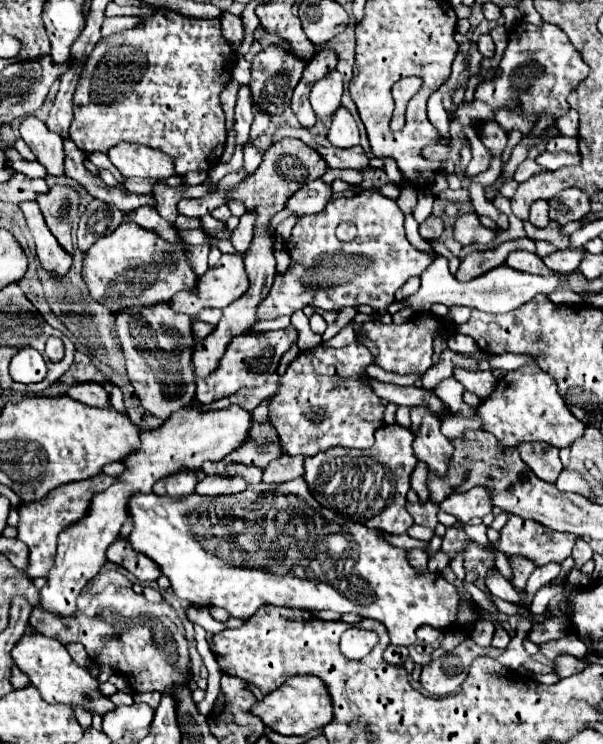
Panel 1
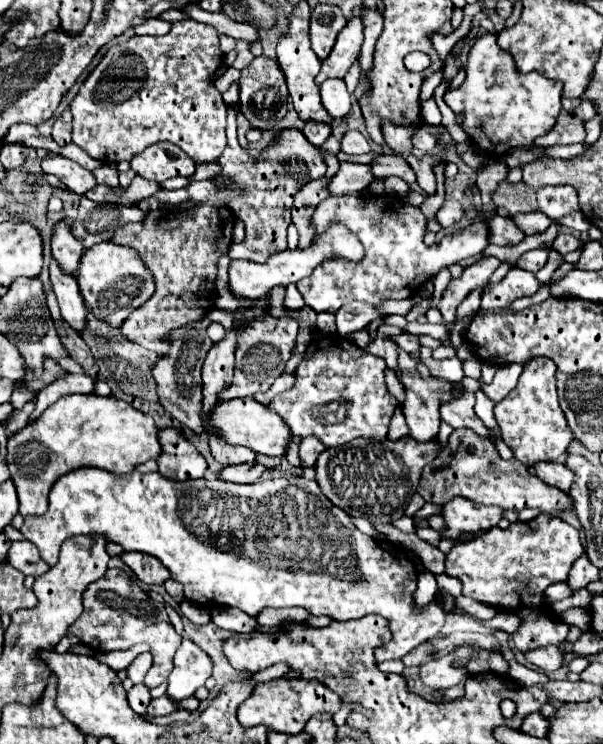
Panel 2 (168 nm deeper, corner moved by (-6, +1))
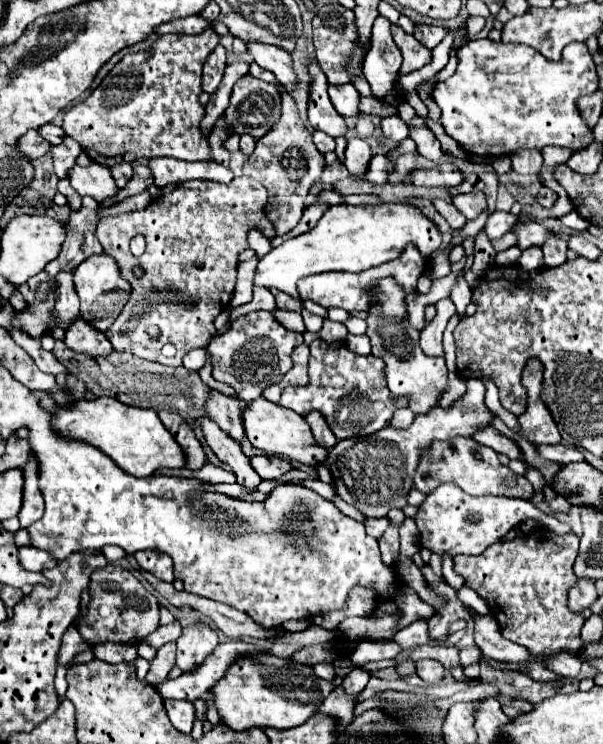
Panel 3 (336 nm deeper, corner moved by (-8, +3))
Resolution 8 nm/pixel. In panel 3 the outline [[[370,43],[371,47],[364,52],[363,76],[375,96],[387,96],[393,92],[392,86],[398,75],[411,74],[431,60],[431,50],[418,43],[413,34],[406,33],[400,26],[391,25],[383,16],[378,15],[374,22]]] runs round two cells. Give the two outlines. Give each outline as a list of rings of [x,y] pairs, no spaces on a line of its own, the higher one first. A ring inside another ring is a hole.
[[[378,15],[374,22],[370,43],[371,47],[364,52],[363,76],[375,96],[387,96],[393,92],[403,55],[392,37],[391,22],[383,16]]]
[[[391,25],[391,33],[396,46],[403,55],[399,75],[411,74],[430,62],[431,50],[418,43],[413,38],[413,34],[406,33],[400,26],[396,25]]]

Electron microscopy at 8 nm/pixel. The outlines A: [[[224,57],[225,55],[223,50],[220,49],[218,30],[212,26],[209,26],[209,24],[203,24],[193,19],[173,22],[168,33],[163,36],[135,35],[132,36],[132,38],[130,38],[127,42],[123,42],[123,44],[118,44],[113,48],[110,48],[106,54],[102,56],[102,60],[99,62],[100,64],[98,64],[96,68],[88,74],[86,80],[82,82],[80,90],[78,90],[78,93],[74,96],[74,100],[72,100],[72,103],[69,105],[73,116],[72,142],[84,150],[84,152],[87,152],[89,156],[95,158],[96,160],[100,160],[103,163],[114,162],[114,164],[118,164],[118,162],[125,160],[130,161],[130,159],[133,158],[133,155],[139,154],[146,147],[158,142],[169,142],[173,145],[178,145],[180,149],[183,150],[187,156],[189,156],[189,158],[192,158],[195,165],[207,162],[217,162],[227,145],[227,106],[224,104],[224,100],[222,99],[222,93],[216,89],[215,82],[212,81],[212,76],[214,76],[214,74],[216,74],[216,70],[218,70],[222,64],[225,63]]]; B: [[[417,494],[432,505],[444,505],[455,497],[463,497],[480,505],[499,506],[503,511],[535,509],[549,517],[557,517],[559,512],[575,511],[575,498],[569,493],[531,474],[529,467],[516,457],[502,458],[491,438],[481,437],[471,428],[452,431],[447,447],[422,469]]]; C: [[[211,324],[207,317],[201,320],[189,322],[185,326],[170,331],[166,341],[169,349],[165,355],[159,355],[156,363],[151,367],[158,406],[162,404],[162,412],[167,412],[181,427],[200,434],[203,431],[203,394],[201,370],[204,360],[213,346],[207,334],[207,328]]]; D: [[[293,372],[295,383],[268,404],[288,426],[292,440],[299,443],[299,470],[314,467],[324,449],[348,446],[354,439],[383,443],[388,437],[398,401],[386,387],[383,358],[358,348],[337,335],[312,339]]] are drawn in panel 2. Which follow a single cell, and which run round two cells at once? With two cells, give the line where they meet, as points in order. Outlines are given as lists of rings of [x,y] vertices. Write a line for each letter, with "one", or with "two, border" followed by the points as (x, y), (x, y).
A: one
B: one
C: one
D: two, border (298, 442), (303, 437), (313, 436), (325, 448)

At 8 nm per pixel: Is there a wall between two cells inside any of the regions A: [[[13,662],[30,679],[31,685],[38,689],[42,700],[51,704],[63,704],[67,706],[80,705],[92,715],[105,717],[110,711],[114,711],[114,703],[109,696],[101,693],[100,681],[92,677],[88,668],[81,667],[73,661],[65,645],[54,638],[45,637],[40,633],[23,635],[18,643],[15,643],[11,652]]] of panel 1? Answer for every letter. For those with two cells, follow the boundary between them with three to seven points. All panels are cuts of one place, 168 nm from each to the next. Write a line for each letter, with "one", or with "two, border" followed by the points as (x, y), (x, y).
A: one

